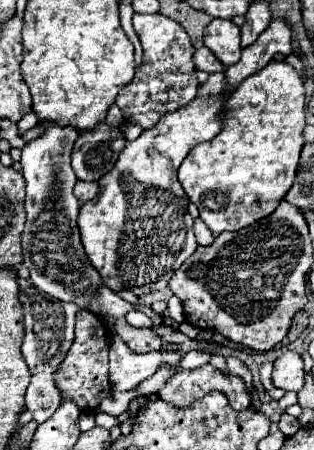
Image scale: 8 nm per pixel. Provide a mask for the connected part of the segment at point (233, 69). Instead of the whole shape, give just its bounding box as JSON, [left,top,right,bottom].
[225,21,291,91]

